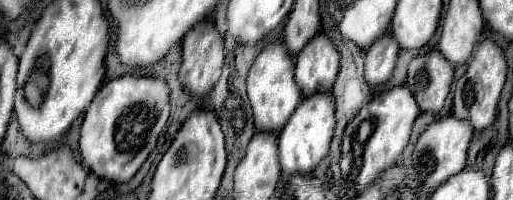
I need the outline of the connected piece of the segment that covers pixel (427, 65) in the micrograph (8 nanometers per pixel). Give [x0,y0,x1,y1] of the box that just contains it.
[405,50,453,112]

